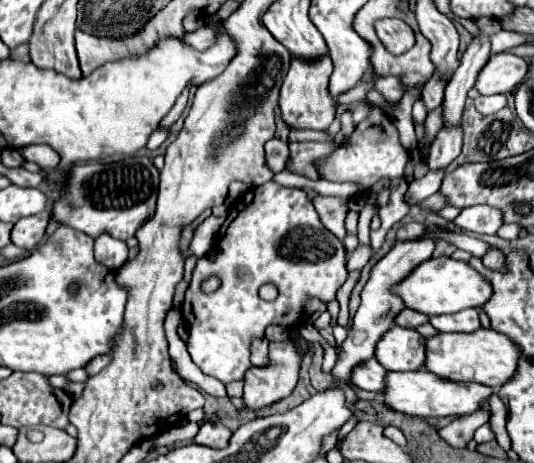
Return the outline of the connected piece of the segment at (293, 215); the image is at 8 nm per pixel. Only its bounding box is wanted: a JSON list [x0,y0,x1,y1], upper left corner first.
[181,182,347,384]

